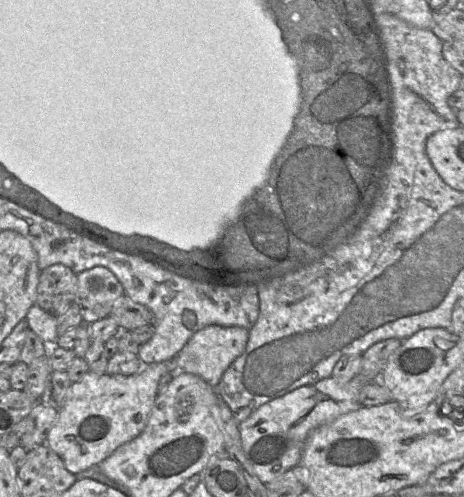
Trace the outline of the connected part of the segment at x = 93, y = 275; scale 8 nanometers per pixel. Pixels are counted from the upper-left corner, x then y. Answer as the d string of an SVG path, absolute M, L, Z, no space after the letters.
M97 266L77 274L74 304L87 325L108 317L124 289L107 268Z

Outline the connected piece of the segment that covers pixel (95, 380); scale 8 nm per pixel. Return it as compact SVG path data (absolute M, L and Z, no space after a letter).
M174 361L146 365L130 376L107 373L98 375L89 370L80 381L72 383L68 388L45 444L62 459L65 468L74 475L98 467L118 447L133 440L144 430L157 396L160 378L167 373L175 377L177 371Z

